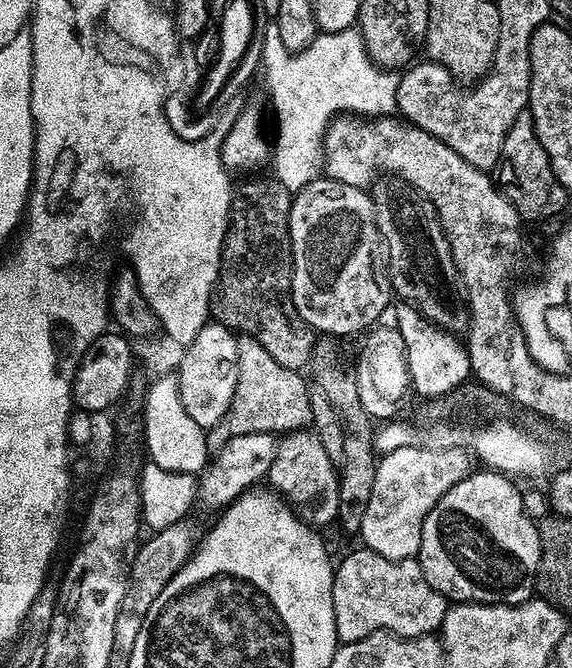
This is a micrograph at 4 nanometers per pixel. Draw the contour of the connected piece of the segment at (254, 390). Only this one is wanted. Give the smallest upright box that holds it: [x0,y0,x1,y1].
[206,336,312,454]

